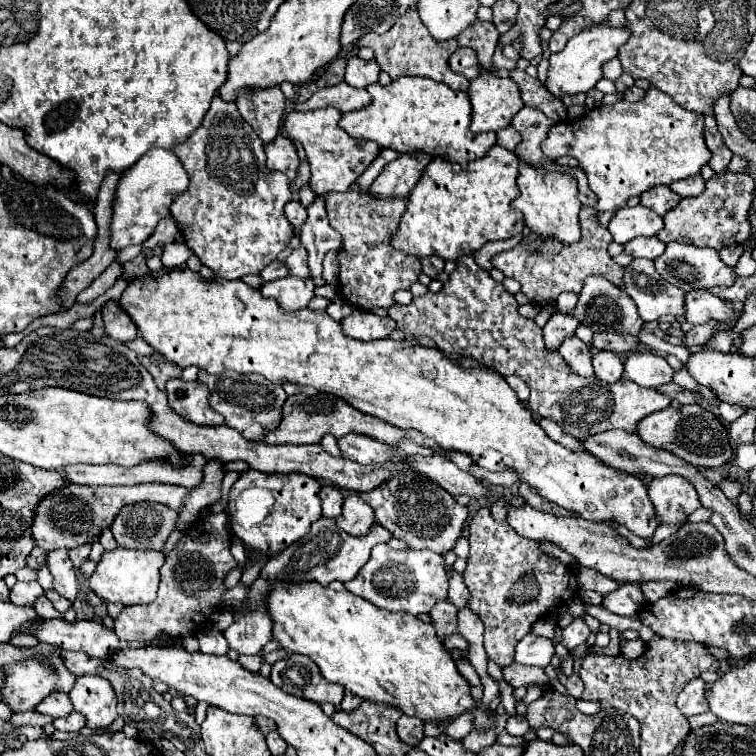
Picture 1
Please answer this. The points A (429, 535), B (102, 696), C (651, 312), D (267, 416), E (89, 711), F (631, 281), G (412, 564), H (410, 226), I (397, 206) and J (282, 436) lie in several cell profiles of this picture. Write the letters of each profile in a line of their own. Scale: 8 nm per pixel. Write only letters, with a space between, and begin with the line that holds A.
A
B E
C F
D
G
H
I
J

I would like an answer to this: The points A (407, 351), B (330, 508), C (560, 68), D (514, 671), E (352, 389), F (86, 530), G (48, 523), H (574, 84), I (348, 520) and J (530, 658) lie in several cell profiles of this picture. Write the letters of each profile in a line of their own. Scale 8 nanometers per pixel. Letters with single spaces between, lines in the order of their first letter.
A E
B
C H
D
F G
I
J

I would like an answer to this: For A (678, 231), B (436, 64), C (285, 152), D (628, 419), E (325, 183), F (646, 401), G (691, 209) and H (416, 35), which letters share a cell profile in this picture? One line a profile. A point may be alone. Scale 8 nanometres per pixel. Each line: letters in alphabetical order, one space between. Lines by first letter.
A G
B H
C
D F
E

